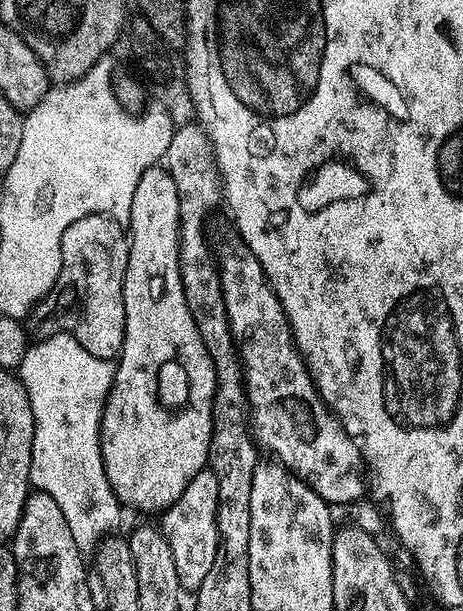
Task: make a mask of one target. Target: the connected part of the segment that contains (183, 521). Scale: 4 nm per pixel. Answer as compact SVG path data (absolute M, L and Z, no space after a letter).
M205 467L191 482L187 482L187 490L179 494L179 498L159 516L159 527L165 533L167 542L175 558L175 574L179 574L179 582L186 593L196 593L203 586L203 578L211 571L211 562L215 562L217 553L217 511L219 510L219 478L215 478L212 468Z

